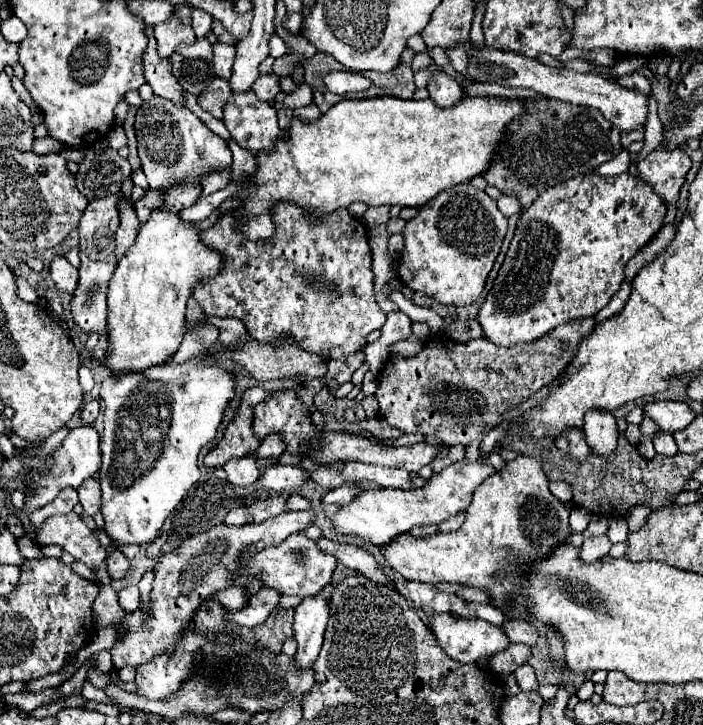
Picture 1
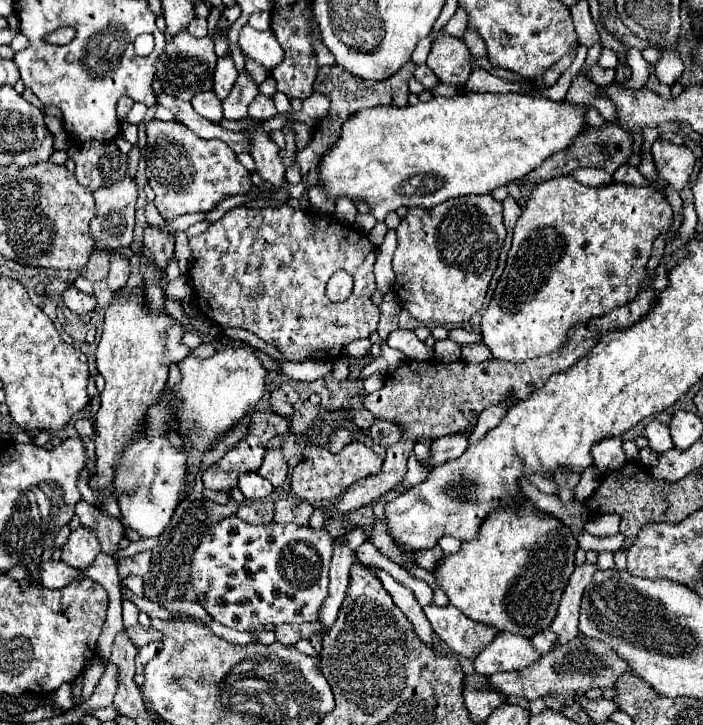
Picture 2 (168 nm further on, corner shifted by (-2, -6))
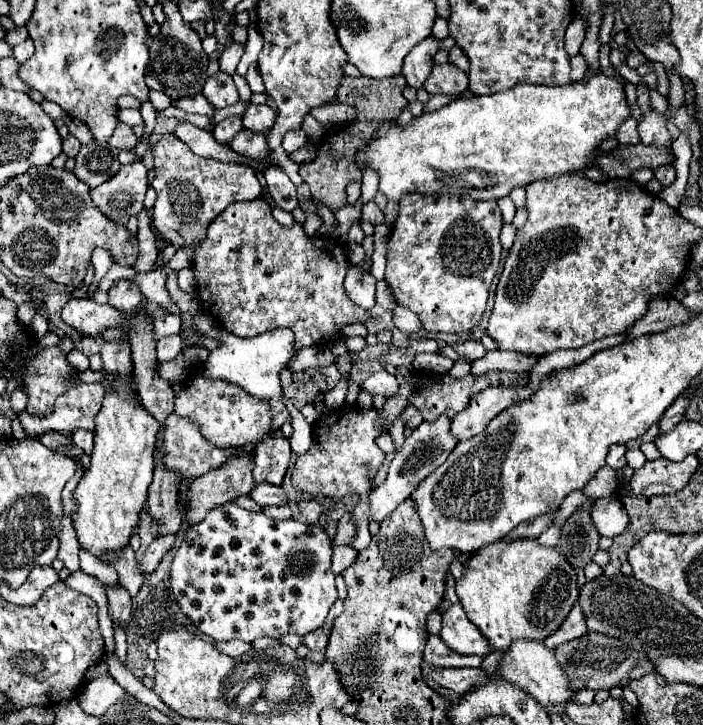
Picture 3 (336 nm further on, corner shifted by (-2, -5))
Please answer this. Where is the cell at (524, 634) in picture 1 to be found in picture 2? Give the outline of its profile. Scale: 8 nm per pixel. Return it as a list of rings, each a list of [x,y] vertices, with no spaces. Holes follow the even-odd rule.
[[[544,629],[542,633],[538,633],[538,635],[530,637],[530,643],[532,643],[532,647],[536,647],[536,651],[546,653],[546,651],[550,651],[550,649],[552,649],[554,639],[556,639],[556,635],[554,635],[550,629]]]

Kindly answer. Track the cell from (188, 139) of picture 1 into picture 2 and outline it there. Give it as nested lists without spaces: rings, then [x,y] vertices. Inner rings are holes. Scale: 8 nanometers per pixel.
[[[152,119],[146,123],[146,177],[156,193],[154,205],[164,219],[184,213],[210,211],[226,195],[238,195],[252,187],[248,169],[236,159],[236,153],[216,139],[200,139],[194,131],[178,121]]]

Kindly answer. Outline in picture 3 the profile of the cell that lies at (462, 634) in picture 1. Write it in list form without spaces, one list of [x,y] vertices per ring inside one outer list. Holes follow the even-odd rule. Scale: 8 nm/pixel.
[[[518,640],[508,648],[502,662],[504,664],[500,664],[500,670],[502,670],[504,678],[518,684],[524,690],[528,690],[542,706],[560,706],[560,704],[574,702],[576,690],[570,688],[570,678],[564,674],[560,664],[556,662],[554,650],[546,648],[544,644]]]

